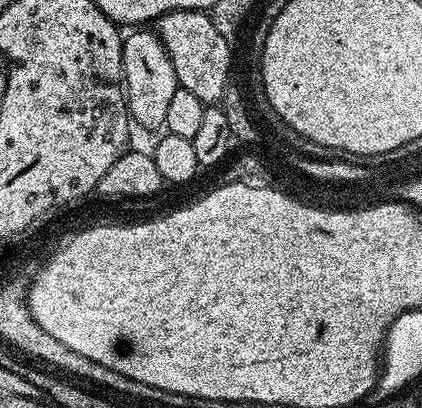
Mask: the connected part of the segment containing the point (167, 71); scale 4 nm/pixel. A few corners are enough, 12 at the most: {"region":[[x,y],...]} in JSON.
{"region":[[152,29],[123,36],[122,86],[133,124],[164,127],[178,86]]}

